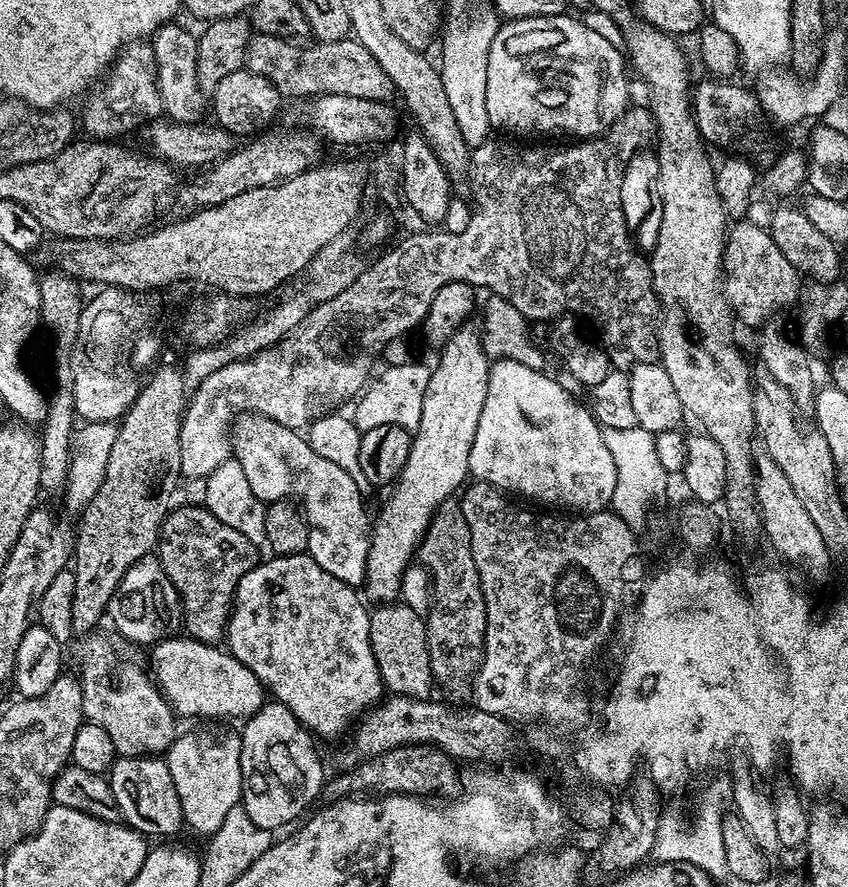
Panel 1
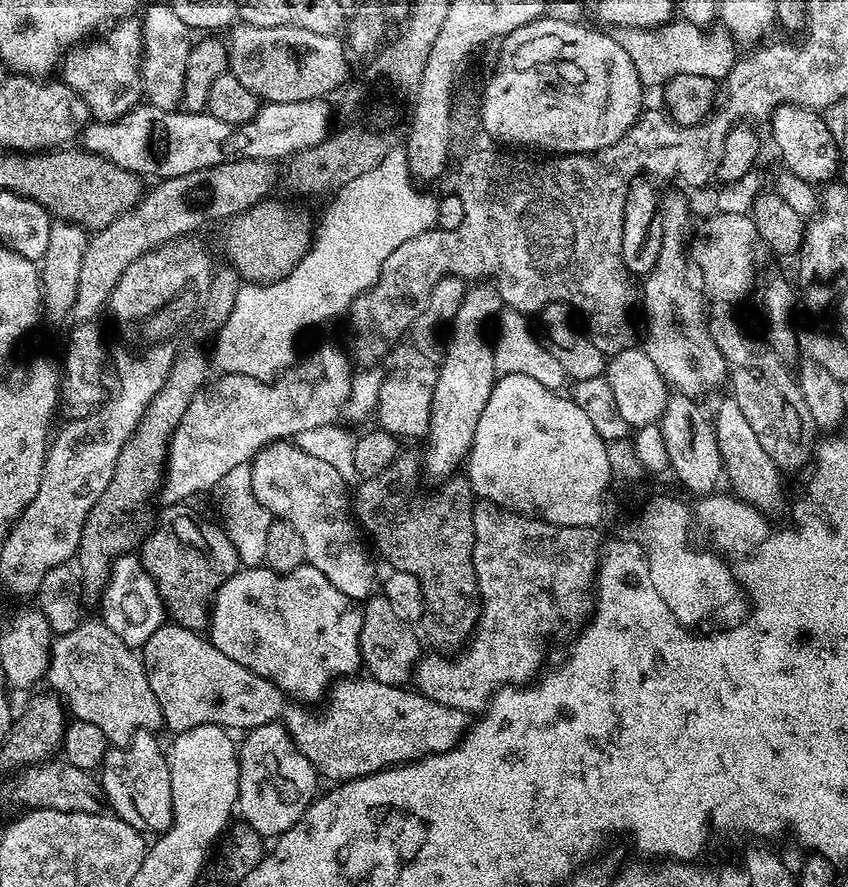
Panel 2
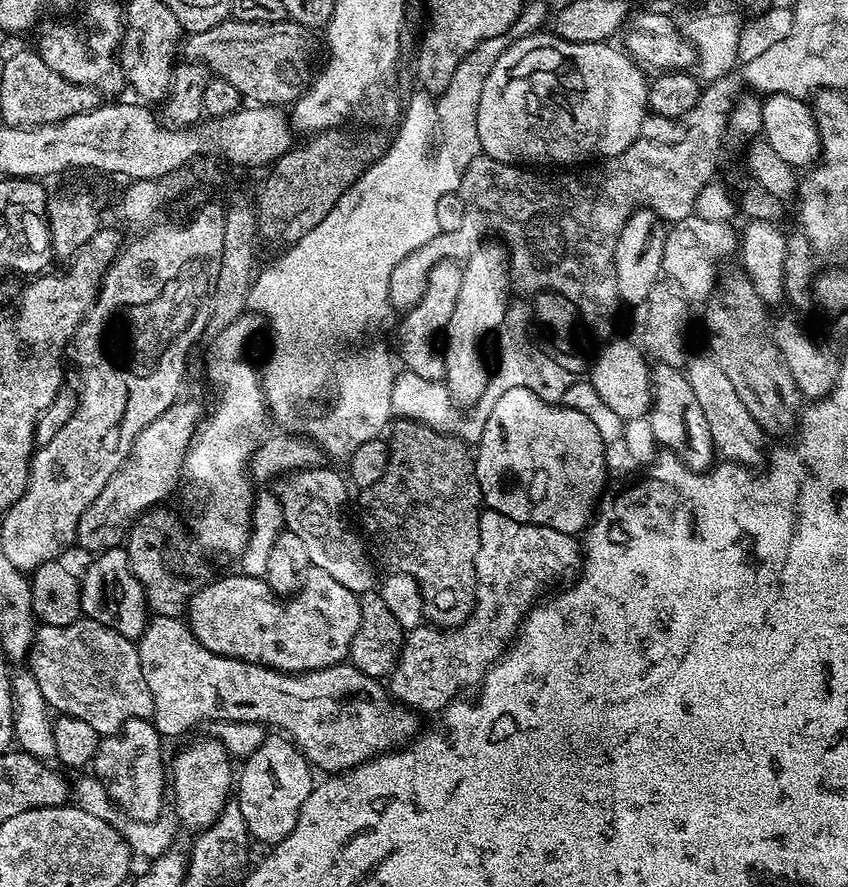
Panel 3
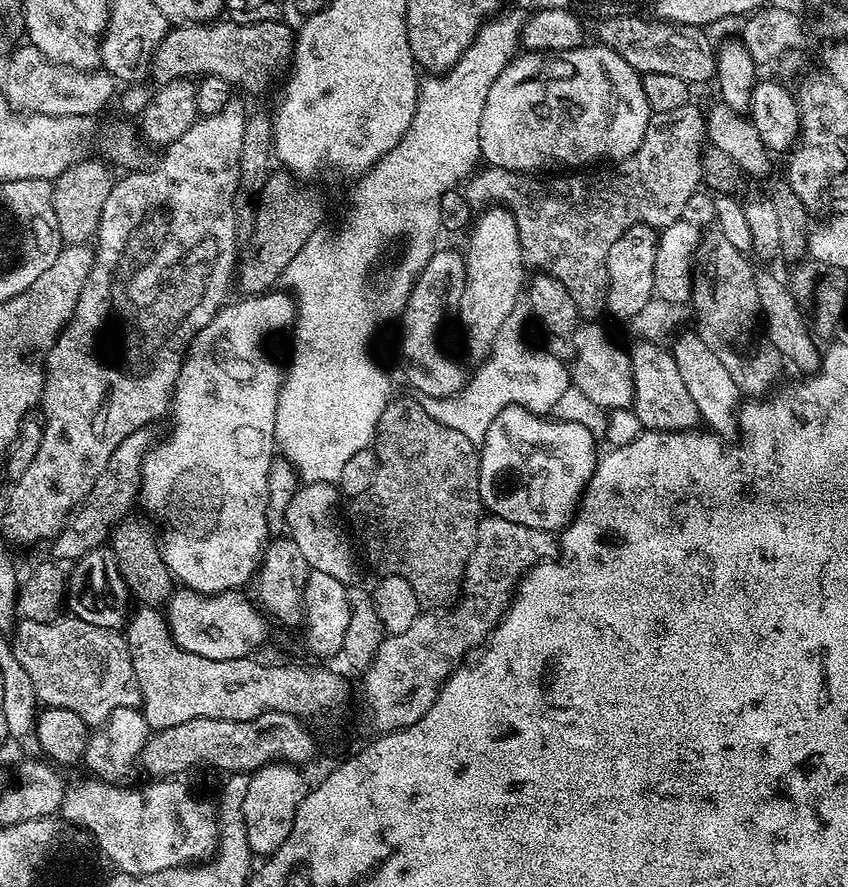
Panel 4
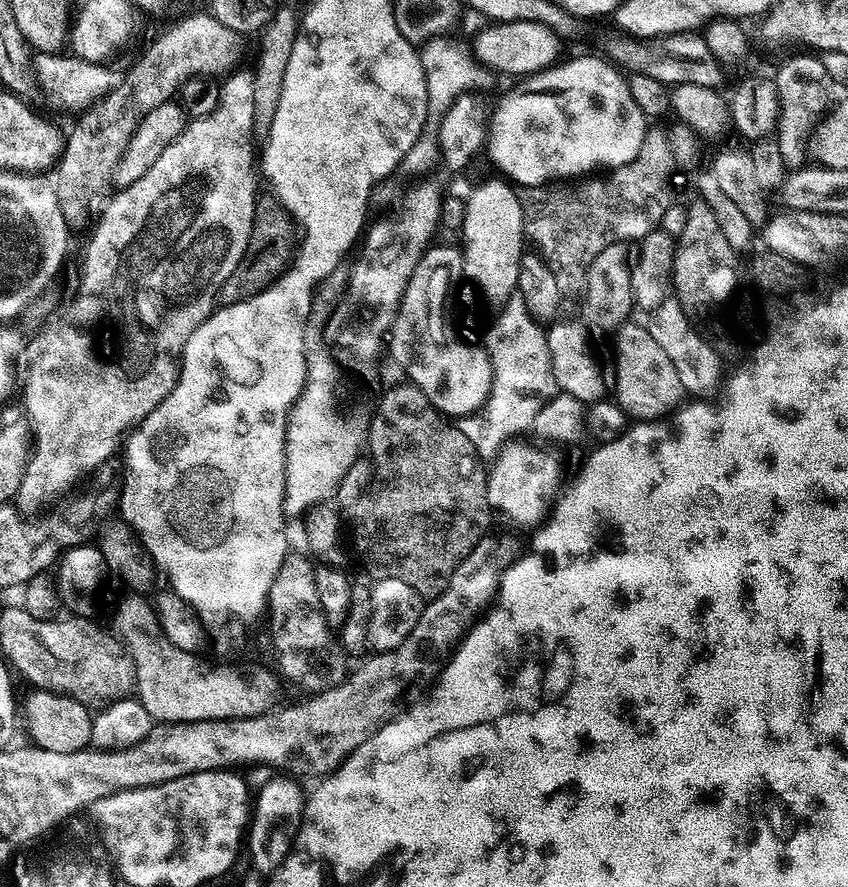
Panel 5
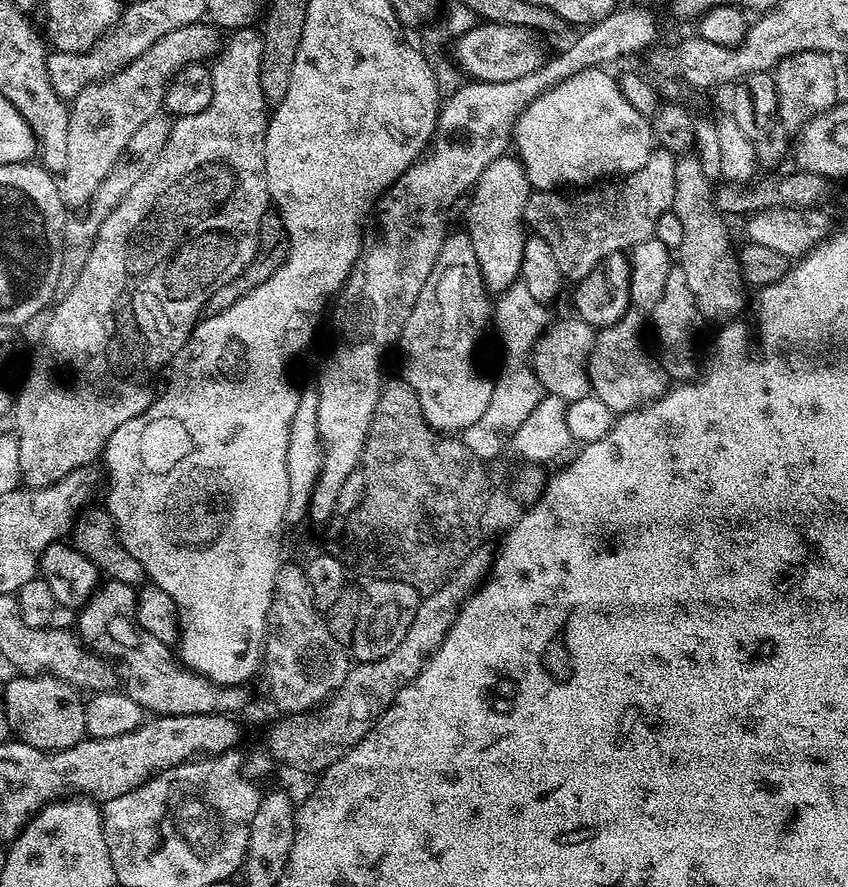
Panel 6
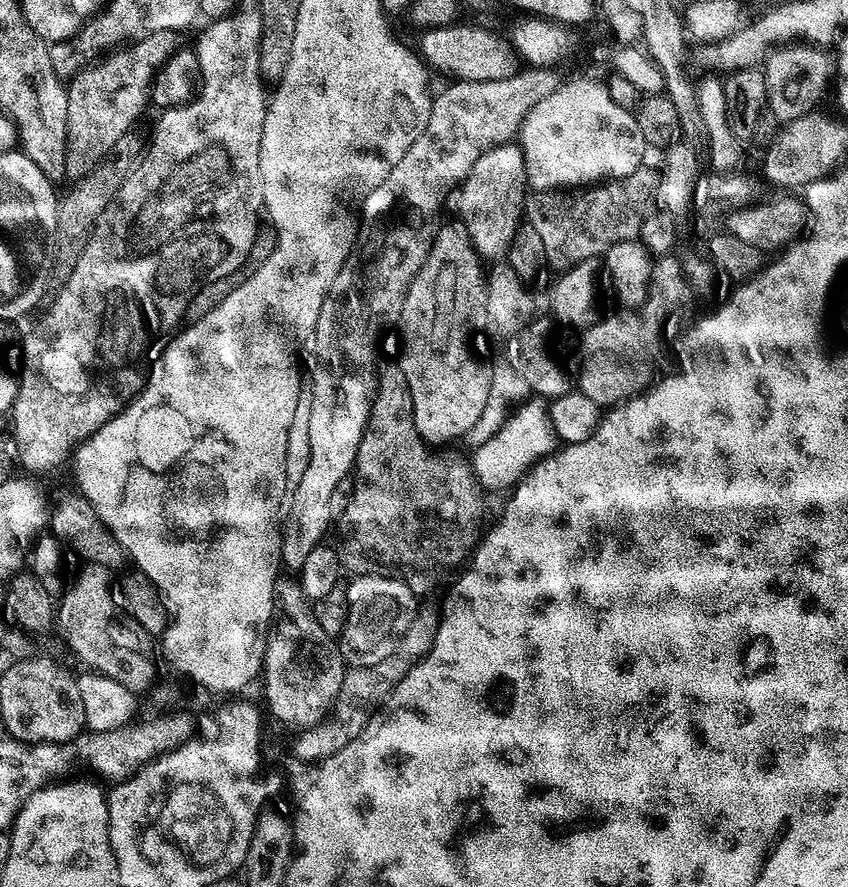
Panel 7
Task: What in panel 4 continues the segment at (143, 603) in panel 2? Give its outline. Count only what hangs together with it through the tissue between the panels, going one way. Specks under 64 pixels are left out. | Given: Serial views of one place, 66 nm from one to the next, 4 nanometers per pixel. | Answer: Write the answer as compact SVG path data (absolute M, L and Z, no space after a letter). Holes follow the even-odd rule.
M111 547L95 548L84 553L71 568L66 576L67 611L82 622L90 622L90 626L123 629L130 617L130 607L128 608L130 593L127 582L122 578L122 570L118 570L118 558L114 558Z

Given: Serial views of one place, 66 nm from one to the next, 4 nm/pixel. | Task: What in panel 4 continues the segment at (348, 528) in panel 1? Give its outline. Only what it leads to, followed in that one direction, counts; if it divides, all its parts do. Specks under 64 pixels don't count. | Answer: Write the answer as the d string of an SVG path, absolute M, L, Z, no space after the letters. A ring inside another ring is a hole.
M305 483L297 487L287 514L287 531L290 539L298 542L302 554L306 554L306 562L311 571L330 574L330 578L338 578L338 582L348 586L355 581L352 579L356 576L356 560L336 521L336 496L338 497L336 484Z

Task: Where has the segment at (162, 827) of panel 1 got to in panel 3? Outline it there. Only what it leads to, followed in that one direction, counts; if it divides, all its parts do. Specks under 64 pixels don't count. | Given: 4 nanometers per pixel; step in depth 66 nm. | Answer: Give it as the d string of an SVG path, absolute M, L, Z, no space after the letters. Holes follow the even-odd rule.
M147 717L128 719L116 734L103 737L95 752L93 775L103 782L108 796L129 819L156 821L163 815L168 774L162 760L162 743L156 725Z

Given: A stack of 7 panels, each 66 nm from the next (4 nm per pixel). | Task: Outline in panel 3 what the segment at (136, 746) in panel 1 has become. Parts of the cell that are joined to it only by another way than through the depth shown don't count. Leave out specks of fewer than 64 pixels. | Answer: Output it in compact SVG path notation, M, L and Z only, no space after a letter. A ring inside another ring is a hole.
M87 618L61 628L40 624L32 638L31 656L30 671L49 709L82 718L101 738L116 734L128 719L151 717L154 698L142 678L136 644L110 626Z

